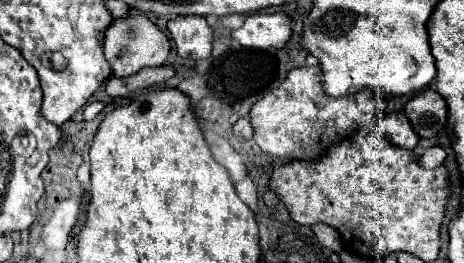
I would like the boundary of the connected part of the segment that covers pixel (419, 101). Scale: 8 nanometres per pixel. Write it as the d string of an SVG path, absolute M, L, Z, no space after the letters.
M427 88L405 104L405 114L419 138L435 138L447 120L447 104L441 94Z

